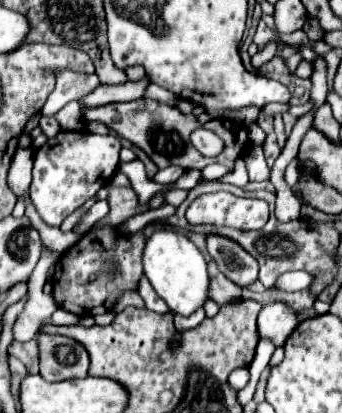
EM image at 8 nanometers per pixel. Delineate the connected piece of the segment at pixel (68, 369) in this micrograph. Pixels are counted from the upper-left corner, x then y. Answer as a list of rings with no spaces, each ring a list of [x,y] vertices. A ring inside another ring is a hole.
[[[37,336],[39,342],[39,358],[41,358],[41,376],[47,382],[71,380],[71,378],[87,378],[89,356],[83,344],[71,340],[67,336]]]

